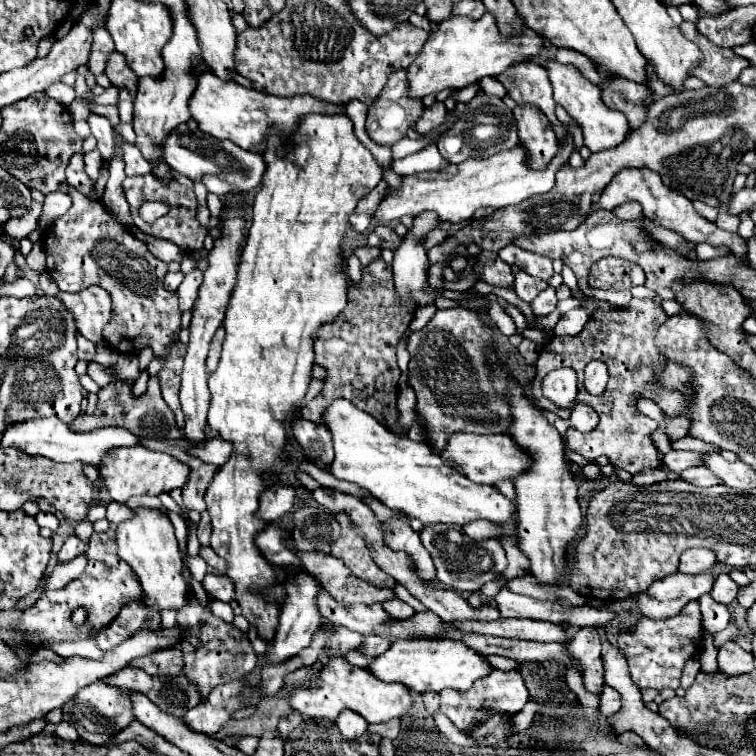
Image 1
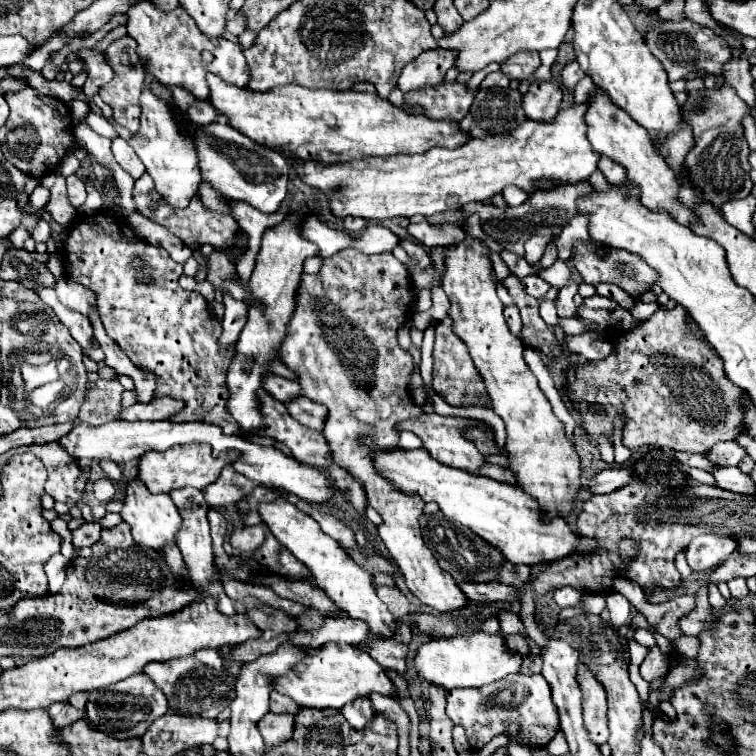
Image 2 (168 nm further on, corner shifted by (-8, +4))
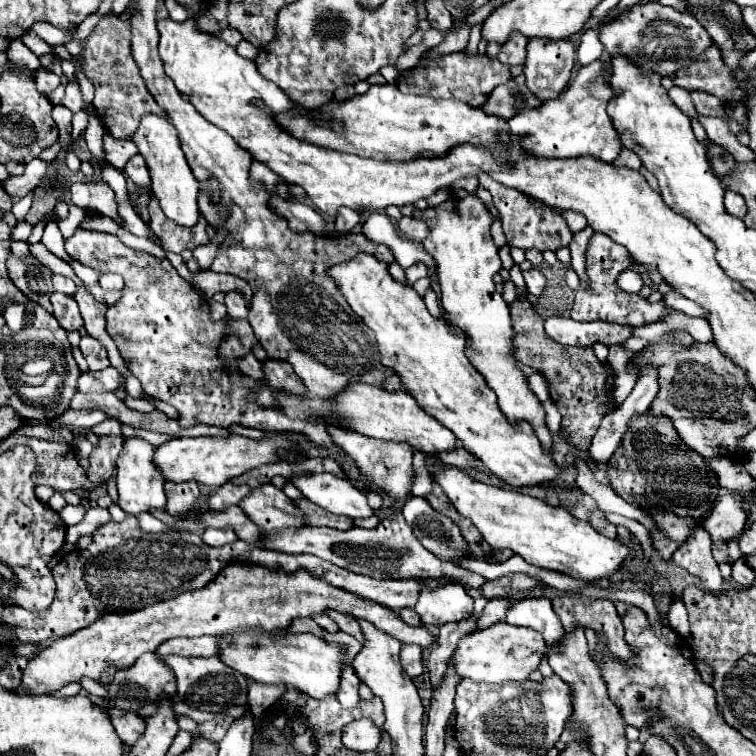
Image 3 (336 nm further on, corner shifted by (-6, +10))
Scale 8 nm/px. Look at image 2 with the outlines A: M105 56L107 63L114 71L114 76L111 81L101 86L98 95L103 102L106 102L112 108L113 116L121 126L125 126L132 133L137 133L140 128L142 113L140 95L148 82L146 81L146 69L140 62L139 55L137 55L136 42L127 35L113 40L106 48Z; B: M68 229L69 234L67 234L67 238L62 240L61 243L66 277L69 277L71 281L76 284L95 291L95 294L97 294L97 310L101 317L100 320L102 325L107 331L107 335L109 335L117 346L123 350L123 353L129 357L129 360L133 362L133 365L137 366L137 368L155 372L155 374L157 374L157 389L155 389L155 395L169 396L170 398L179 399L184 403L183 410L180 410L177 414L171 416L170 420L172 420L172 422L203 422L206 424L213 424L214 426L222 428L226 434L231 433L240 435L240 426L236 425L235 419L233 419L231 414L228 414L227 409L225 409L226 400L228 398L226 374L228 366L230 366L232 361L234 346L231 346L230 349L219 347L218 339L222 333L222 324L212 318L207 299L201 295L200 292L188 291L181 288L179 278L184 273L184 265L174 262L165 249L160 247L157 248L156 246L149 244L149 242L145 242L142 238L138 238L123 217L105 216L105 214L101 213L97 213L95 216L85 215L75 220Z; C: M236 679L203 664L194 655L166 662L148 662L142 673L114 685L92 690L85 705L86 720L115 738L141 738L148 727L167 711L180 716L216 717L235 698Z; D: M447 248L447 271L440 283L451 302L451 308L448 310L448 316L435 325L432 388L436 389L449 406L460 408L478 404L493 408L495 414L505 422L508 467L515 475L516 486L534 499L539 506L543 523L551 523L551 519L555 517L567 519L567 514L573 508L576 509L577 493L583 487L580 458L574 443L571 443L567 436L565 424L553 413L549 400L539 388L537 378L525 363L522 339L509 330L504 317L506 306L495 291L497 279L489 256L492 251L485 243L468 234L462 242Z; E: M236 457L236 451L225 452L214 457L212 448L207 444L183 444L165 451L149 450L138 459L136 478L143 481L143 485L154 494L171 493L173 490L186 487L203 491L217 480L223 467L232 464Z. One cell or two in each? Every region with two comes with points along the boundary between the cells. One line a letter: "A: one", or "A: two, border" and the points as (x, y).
A: one
B: one
C: two, border (142, 672), (160, 689), (166, 698), (170, 710)
D: two, border (448, 315), (452, 320), (453, 331), (466, 345), (470, 358), (484, 381), (492, 407)
E: one

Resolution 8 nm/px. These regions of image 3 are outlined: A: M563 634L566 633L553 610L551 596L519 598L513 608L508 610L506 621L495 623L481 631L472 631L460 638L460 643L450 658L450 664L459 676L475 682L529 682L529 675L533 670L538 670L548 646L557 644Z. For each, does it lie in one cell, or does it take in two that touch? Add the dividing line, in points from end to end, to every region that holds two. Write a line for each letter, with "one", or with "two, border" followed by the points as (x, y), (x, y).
A: two, border (505, 622), (535, 629), (548, 645)

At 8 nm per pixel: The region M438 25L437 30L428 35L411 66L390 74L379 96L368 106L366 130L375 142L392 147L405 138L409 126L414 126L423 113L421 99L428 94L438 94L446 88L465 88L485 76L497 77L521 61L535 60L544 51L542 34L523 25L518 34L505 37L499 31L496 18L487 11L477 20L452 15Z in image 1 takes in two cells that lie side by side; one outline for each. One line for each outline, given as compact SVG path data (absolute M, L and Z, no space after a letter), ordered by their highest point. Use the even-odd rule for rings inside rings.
M487 11L477 20L452 15L438 25L437 30L430 32L419 55L407 69L408 94L416 100L428 94L438 94L446 88L465 88L485 76L497 77L521 61L535 60L544 51L542 34L523 25L518 34L505 37L499 31L496 18Z
M399 69L390 74L387 84L379 96L368 106L366 130L375 142L392 147L395 142L405 138L409 126L414 126L423 113L424 106L421 99L414 99L408 94L407 69Z

